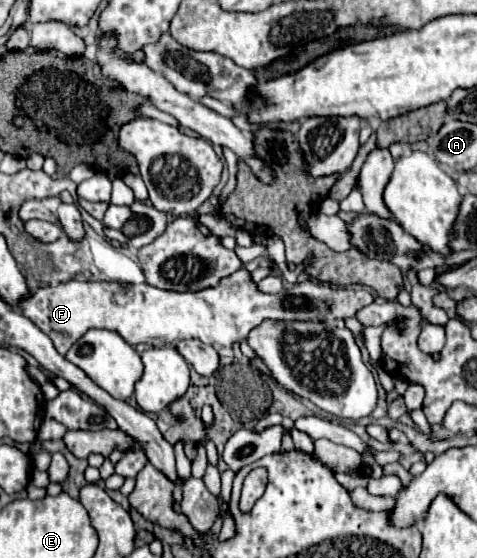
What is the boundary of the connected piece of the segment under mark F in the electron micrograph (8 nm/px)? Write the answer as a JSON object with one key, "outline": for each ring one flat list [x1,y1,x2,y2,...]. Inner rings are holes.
{"outline":[[242,267,242,271,236,271,234,275,222,279,218,287,210,287,206,291,196,293,176,293,176,291,164,291,152,285,122,285,122,283,96,283,96,281,79,281,76,279,58,283,58,285,46,285,38,287,30,293,30,297,18,301,18,309,24,317,28,317,36,327,40,327,52,341,60,355,66,355,66,351,80,339,88,329,110,329,116,331,126,343,130,345,166,345,176,343,182,339,200,339,202,343,210,345,224,345,230,347,250,333,252,327,262,323,262,319,292,319,290,317,290,297,288,293,278,295,266,295,258,291,258,287,250,281,250,273]]}

